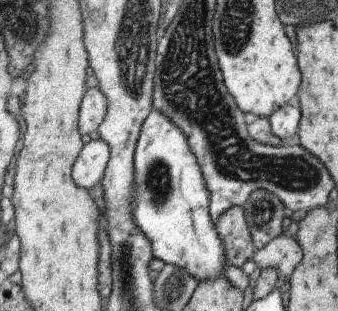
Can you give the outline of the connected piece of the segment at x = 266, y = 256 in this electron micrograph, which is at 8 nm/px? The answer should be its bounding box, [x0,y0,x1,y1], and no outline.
[251,234,301,277]

